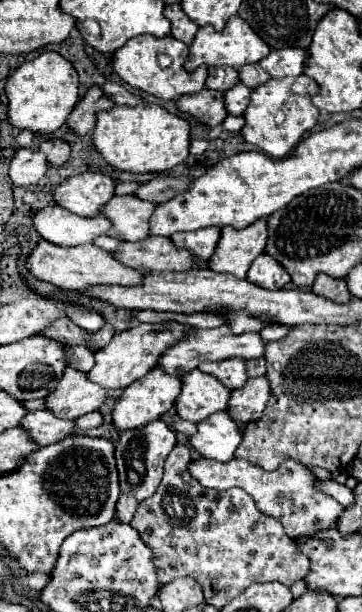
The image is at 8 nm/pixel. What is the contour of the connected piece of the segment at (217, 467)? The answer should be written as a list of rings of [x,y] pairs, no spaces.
[[[194,456],[188,466],[188,472],[204,488],[212,488],[212,490],[228,490],[234,486],[242,488],[246,494],[250,494],[250,498],[254,498],[256,508],[262,514],[272,516],[282,522],[284,532],[290,538],[328,530],[332,524],[336,524],[338,514],[342,514],[342,506],[334,498],[318,492],[314,488],[316,476],[304,464],[298,464],[298,462],[286,460],[286,462],[282,462],[282,466],[278,470],[266,472],[266,470],[258,470],[256,466],[250,466],[248,462],[242,462],[236,458],[230,462],[214,462],[210,458]]]

